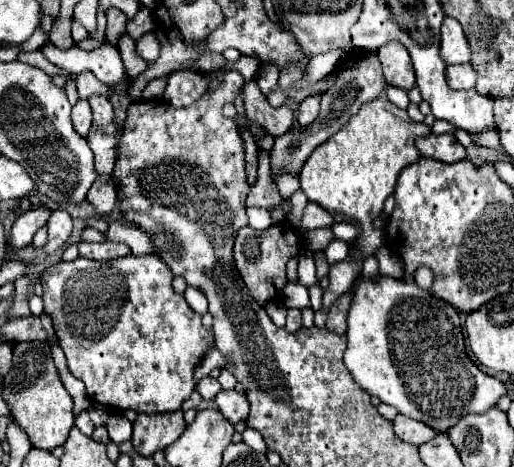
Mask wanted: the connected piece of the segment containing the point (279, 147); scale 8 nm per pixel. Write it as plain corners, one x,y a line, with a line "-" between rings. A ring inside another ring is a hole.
369,52
363,60
359,60
353,68
349,68
347,72
343,72
335,86
331,88
331,92
325,92
321,96
321,112
317,116
317,120
309,126
299,126
299,128
291,128
289,132
285,132
283,136
275,138
273,148
269,150
269,162
271,162
271,182
277,184
277,174
279,172
287,172
291,176
297,176
305,164
305,160
311,156
311,152
323,144
329,136
333,136
359,108
361,104
377,98
385,88
385,78
381,74
381,64
375,56
375,52

